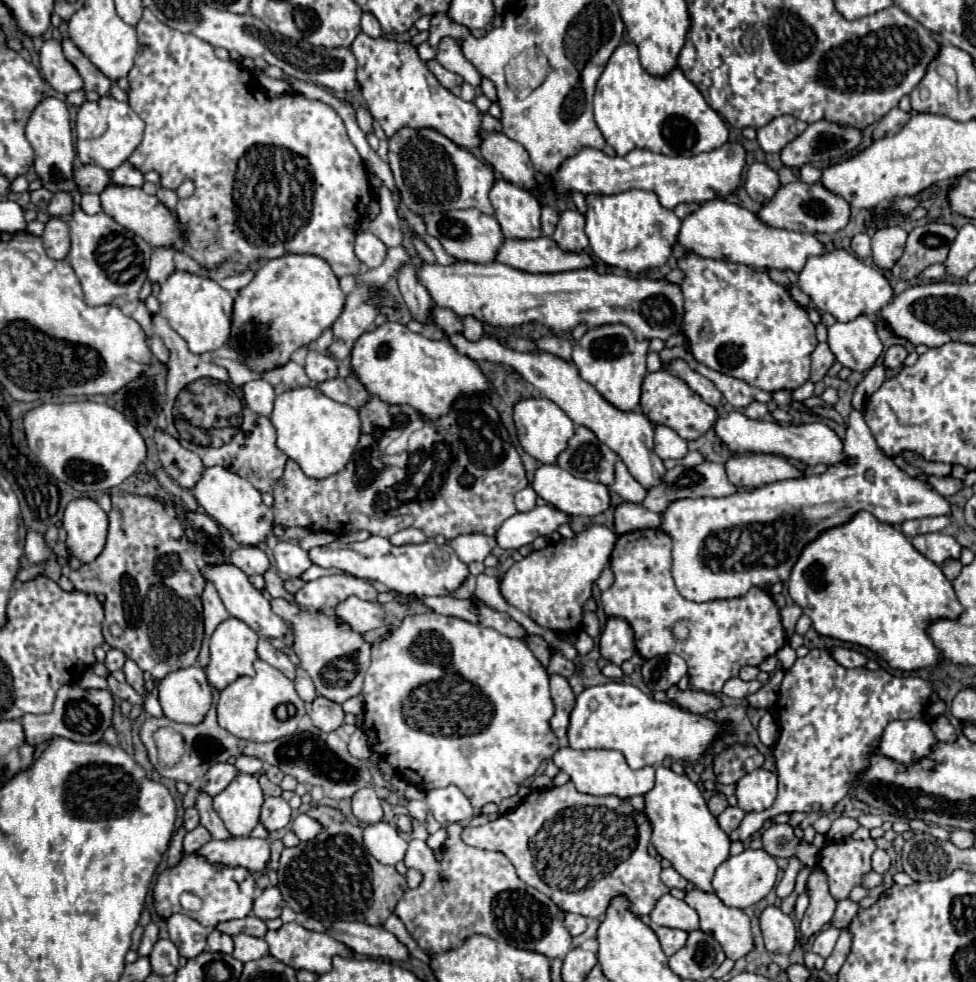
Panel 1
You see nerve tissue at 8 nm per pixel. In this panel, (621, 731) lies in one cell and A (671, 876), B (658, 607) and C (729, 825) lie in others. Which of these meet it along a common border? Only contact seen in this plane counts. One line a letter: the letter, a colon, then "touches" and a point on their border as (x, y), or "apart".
A: apart
B: apart
C: apart

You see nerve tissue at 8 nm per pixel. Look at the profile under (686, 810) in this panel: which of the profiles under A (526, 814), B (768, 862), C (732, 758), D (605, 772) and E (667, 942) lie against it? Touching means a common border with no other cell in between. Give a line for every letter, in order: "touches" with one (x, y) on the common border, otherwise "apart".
A: touches (650, 823)
B: touches (715, 870)
C: apart
D: touches (654, 782)
E: apart

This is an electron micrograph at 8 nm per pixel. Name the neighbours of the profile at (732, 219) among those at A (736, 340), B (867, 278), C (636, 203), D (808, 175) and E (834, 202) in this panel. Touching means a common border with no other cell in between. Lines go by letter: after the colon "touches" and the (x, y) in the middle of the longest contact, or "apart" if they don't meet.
A: touches (724, 259)
B: touches (807, 260)
C: touches (678, 232)
D: apart
E: touches (781, 228)

